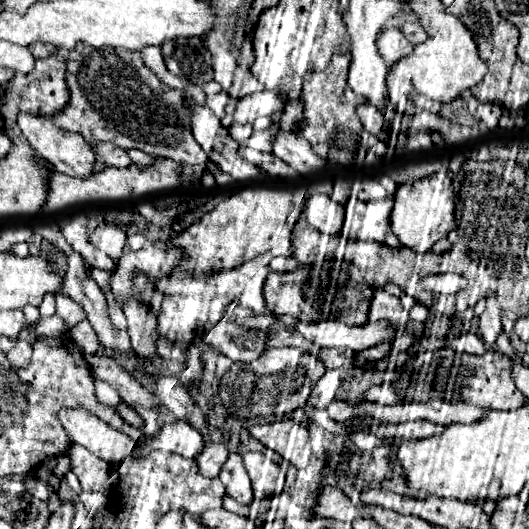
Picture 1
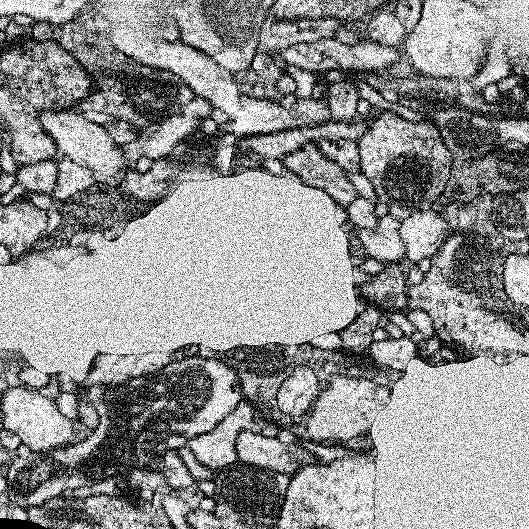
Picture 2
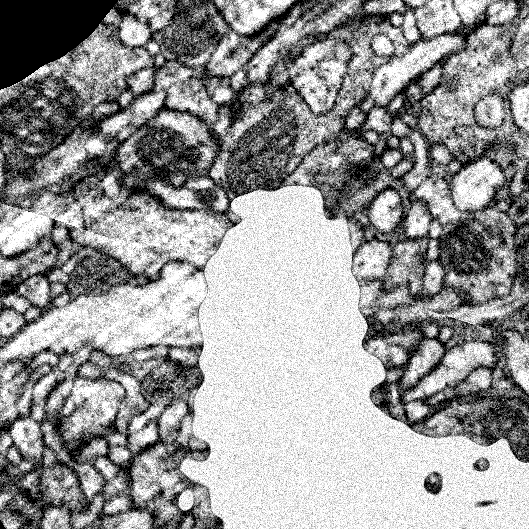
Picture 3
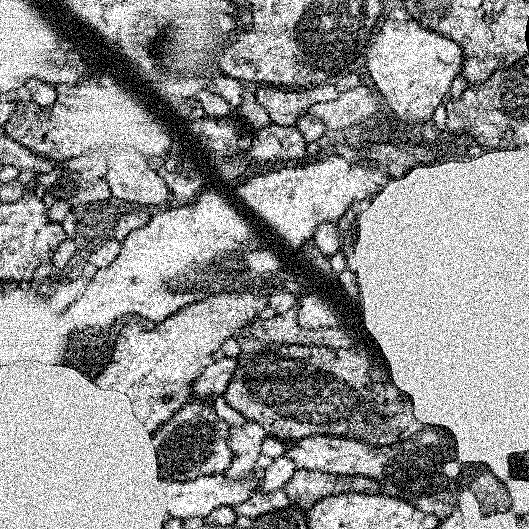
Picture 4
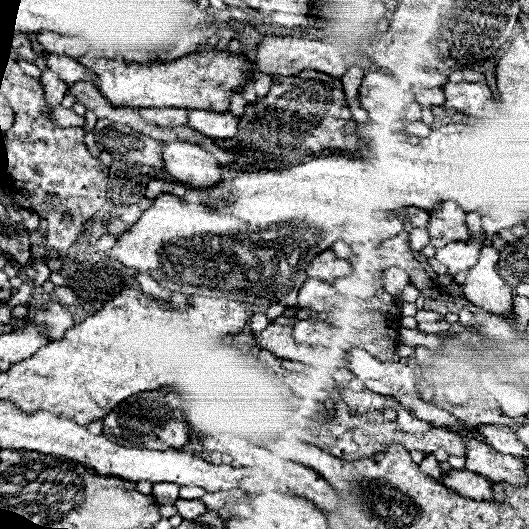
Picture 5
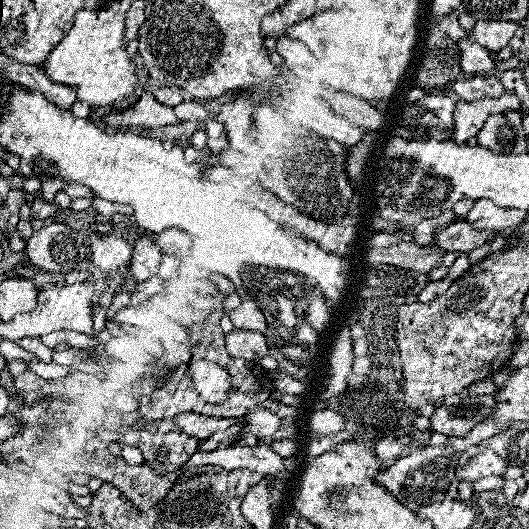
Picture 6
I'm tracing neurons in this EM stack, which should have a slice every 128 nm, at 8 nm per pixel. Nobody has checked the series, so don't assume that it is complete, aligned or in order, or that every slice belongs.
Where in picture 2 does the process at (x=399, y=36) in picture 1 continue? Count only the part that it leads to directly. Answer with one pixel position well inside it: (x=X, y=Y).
(x=385, y=28)

